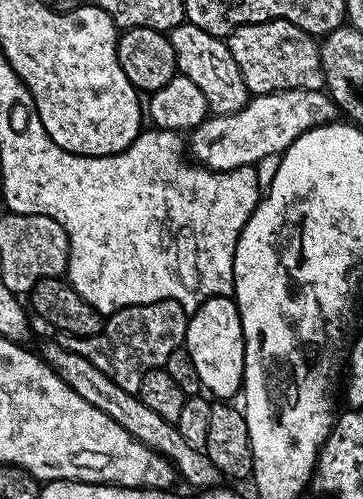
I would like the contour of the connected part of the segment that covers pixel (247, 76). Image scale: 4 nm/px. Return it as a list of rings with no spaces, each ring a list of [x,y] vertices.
[[[273,19],[263,23],[245,23],[244,26],[237,27],[228,37],[228,46],[244,77],[246,90],[251,96],[267,95],[273,91],[323,90],[326,78],[322,72],[322,53],[319,40],[288,21]]]

